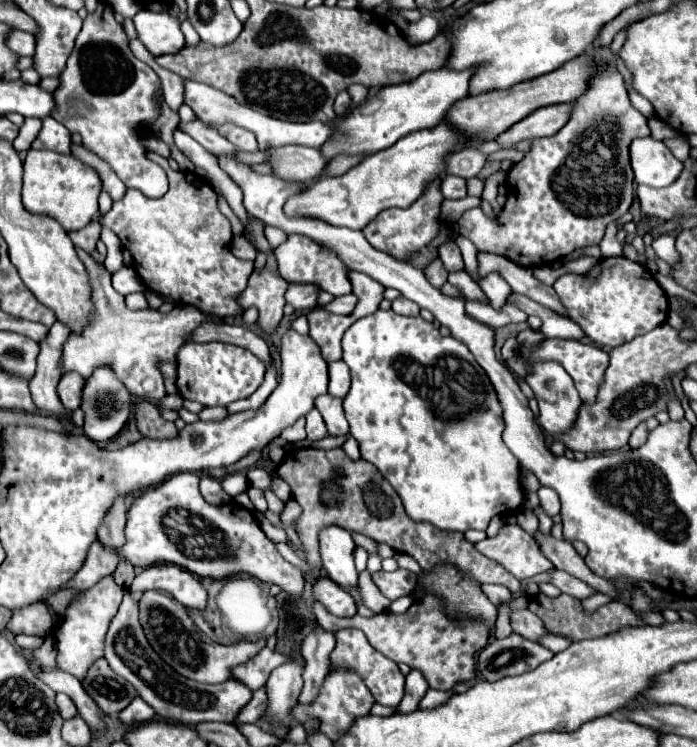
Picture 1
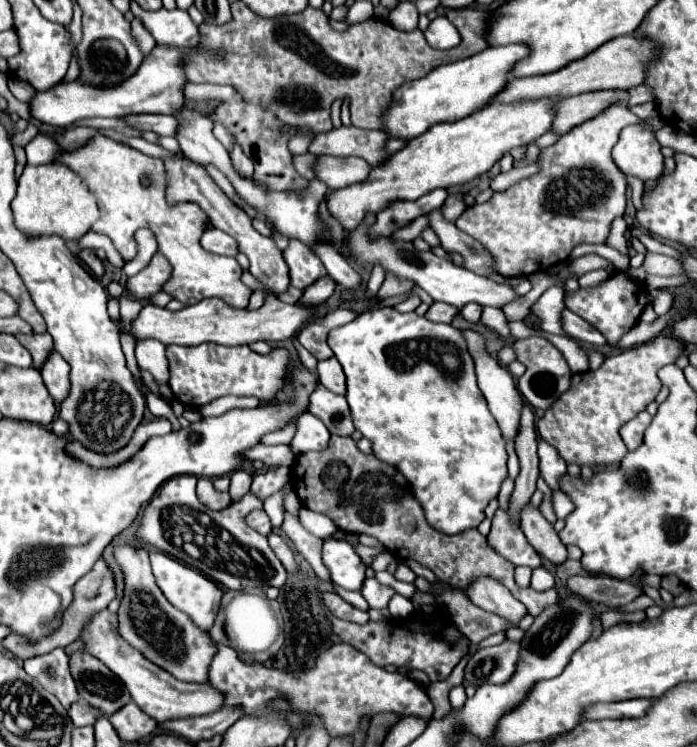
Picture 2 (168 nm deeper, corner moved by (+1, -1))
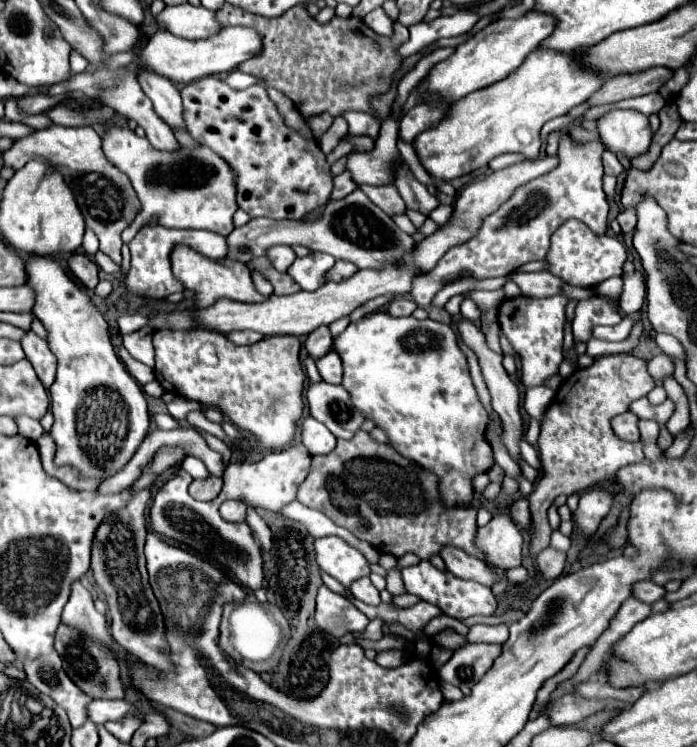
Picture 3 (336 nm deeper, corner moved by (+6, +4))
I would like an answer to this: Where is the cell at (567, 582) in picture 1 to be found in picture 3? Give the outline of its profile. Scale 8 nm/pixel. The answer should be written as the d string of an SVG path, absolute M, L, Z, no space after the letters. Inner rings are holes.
M643 580L643 582L635 584L635 588L633 588L633 596L647 602L647 604L653 604L653 602L661 600L665 594L667 594L667 590L659 584L651 582L651 580Z

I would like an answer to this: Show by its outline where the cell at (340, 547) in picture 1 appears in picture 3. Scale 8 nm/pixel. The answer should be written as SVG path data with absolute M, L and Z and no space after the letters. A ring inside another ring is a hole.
M327 536L315 540L315 552L321 570L337 578L343 586L349 586L353 580L371 574L365 556L339 536Z

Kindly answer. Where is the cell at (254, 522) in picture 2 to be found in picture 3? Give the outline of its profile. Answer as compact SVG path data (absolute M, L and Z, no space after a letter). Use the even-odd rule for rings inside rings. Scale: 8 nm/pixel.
M227 500L221 504L221 516L229 522L243 522L245 520L245 506L239 500Z

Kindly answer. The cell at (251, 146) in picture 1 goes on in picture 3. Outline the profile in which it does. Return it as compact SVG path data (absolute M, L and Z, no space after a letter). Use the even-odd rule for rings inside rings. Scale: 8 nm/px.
M119 124L107 126L101 138L107 160L129 176L141 202L141 212L123 232L125 244L129 244L151 220L157 220L165 228L203 228L223 236L233 230L233 214L237 210L233 170L211 148L199 146L187 150L181 146L171 154L159 152L147 142L147 138L139 138L133 130Z

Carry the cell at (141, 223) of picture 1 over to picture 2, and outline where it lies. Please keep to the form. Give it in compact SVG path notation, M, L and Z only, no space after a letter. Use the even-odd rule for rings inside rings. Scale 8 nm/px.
M102 135L94 137L92 141L88 141L88 145L72 153L64 151L58 159L72 171L76 171L96 195L100 219L92 225L92 231L108 235L124 261L134 259L138 253L138 243L134 239L134 233L138 229L146 227L154 233L158 241L158 253L162 253L172 265L172 275L162 287L164 293L172 295L184 305L194 305L206 297L218 297L230 307L248 307L252 291L240 281L242 267L238 265L238 261L234 257L212 255L210 251L204 251L200 247L200 237L210 227L208 215L204 215L204 211L200 211L196 203L166 203L164 187L168 185L162 159L148 157L128 145L116 143ZM142 175L148 175L152 179L150 187L142 187Z

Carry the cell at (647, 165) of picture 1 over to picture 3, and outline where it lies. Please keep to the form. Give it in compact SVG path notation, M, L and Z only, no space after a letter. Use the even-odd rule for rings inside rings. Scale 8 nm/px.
M609 110L597 118L597 134L611 148L611 152L623 152L629 158L647 152L653 136L647 116L637 110Z

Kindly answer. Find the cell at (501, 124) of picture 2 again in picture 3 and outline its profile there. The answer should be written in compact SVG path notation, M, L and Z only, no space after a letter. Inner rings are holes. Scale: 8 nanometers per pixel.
M537 48L509 78L457 100L437 128L425 130L413 142L423 168L437 180L453 180L485 166L491 158L505 152L537 158L543 124L587 102L609 78L581 62L585 50L555 52Z

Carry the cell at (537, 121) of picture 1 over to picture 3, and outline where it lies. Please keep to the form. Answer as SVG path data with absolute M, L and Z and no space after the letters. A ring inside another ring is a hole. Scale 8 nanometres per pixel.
M649 68L635 74L617 74L609 78L593 98L589 98L591 106L597 104L613 104L625 98L643 96L649 92L657 92L669 78L673 78L671 68Z

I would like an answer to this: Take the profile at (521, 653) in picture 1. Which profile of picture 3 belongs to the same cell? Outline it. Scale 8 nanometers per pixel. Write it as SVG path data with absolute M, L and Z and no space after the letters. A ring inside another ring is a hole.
M467 644L459 648L451 660L437 670L437 674L447 684L471 688L491 668L499 652L499 644Z

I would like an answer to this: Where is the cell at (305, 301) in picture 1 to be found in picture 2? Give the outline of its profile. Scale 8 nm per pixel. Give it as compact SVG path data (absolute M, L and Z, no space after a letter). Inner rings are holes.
M322 277L302 291L300 303L304 303L304 307L318 307L330 299L334 289L336 289L336 281L332 277Z

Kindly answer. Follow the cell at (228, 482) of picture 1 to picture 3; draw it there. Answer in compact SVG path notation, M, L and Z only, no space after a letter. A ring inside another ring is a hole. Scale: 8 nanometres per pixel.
M187 456L187 458L181 462L181 466L183 466L193 478L207 478L207 476L209 476L205 464L203 464L199 458L195 458L195 456Z

